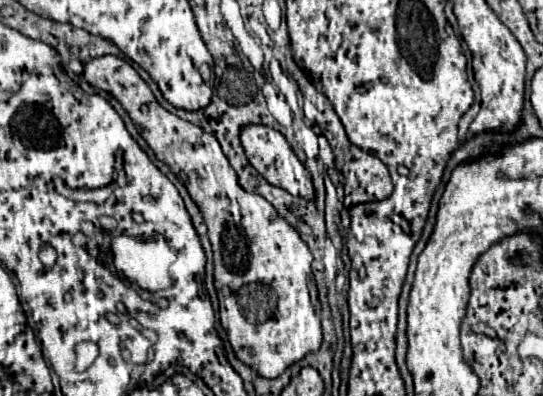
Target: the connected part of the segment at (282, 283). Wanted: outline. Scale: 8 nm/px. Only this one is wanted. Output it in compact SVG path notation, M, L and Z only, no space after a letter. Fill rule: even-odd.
M118 56L92 58L84 64L84 78L90 86L110 92L130 114L138 132L150 134L146 142L156 158L166 162L186 184L190 198L200 208L214 250L220 320L238 360L264 378L276 378L308 352L316 352L322 344L322 324L320 310L312 304L308 290L312 252L300 234L278 216L266 198L254 192L248 194L238 184L238 174L228 164L214 134L178 118L156 102L130 62ZM228 210L234 212L230 224L214 224Z

